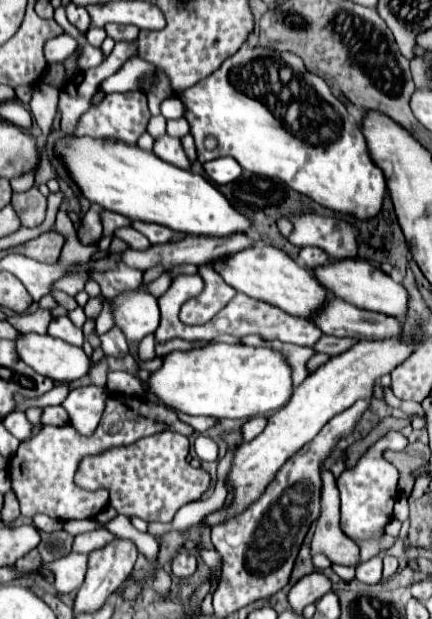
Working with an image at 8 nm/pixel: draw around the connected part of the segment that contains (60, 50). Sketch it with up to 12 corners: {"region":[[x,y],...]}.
{"region":[[69,34],[47,40],[45,56],[49,64],[63,62],[77,48]]}

